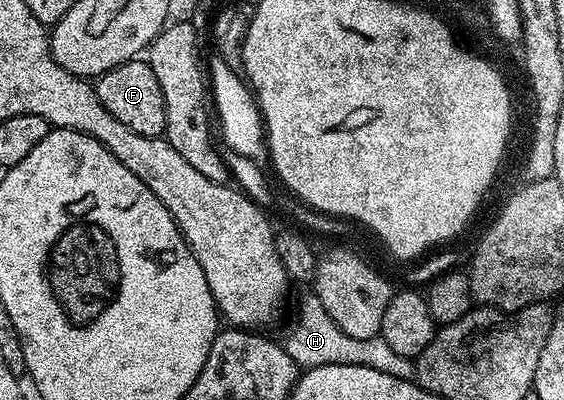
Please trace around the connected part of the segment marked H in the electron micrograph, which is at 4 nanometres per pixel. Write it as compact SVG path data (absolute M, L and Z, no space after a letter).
M310 292L308 296L298 306L298 315L294 318L294 323L290 326L290 331L284 339L284 347L288 356L300 368L312 366L323 366L324 364L352 364L354 367L366 367L375 369L388 376L395 376L397 379L412 380L416 374L416 364L411 358L399 356L392 351L388 342L381 335L368 337L363 340L348 336L348 332L340 332L324 312L324 304L320 304L317 294Z

